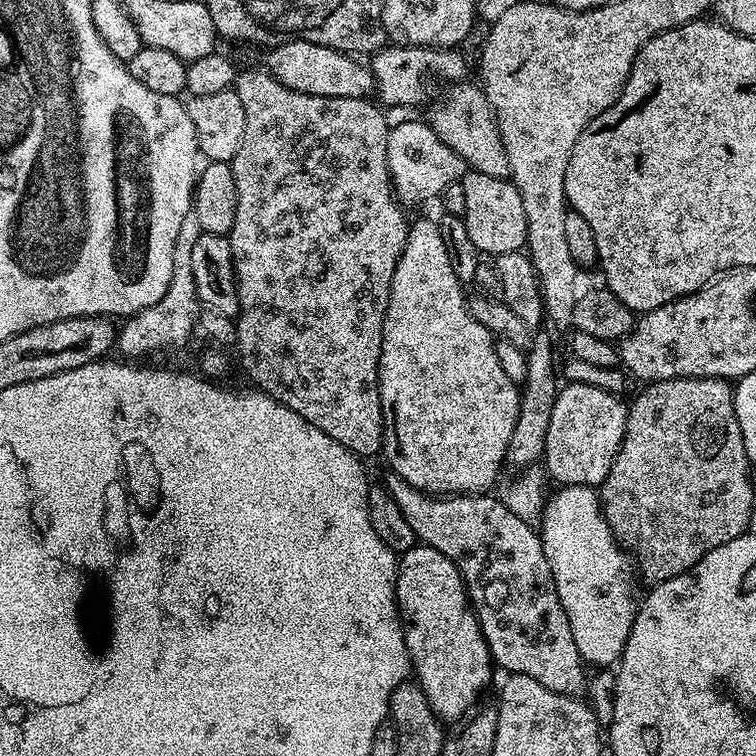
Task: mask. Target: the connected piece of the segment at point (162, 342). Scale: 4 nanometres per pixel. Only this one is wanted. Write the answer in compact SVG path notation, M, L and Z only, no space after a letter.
M191 214L188 215L182 222L177 245L174 246L173 277L170 278L170 284L167 286L165 294L158 299L158 302L127 317L119 325L118 350L120 348L121 354L124 355L121 357L152 356L155 352L164 352L171 344L186 343L192 327L193 330L197 327L198 313L202 305L196 293L192 255L194 254L194 244L198 242L201 234L198 218Z

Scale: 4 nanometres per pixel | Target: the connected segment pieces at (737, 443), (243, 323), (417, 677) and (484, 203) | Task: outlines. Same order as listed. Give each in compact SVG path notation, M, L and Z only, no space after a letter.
M678 378L677 380L657 380L649 383L636 396L636 401L628 404L628 421L626 434L622 438L622 446L610 466L610 474L606 474L604 483L599 485L598 495L600 508L604 511L606 522L612 528L612 534L620 543L623 551L634 557L635 563L644 567L644 576L651 582L669 580L686 570L690 570L710 550L718 550L718 546L726 546L726 542L734 542L734 538L745 535L749 531L748 523L752 520L752 480L748 477L750 465L746 446L742 438L742 430L738 426L738 418L734 414L733 385L718 378Z
M252 68L249 72L241 71L236 77L234 91L242 98L242 106L246 110L246 134L242 134L242 146L238 146L238 154L230 161L234 174L234 186L238 190L238 210L234 212L234 226L228 233L228 241L232 247L234 270L236 271L236 293L240 299L240 314L235 317L236 337L234 348L240 351L240 364L244 372L253 380L255 387L268 396L273 396L282 406L294 410L310 426L318 426L322 434L330 434L334 442L346 446L361 458L379 453L384 446L384 415L380 401L380 355L382 354L382 330L388 309L388 299L392 289L394 270L402 258L402 250L406 246L409 221L404 221L405 209L392 191L392 179L388 169L387 146L390 120L387 120L365 98L330 98L302 94L298 90L290 90L278 82L266 70L260 72Z
M417 546L403 553L399 557L396 573L396 607L400 609L404 641L408 647L408 658L415 683L419 684L426 694L430 706L441 721L463 721L469 709L477 703L476 695L487 686L488 679L492 676L492 668L494 669L494 661L486 646L486 638L480 629L476 612L468 600L464 579L461 578L454 562L450 562L446 554L427 546Z
M468 170L459 183L466 193L463 214L466 231L470 233L470 242L474 242L476 251L488 258L521 251L528 243L526 210L522 206L522 194L518 194L511 179Z

